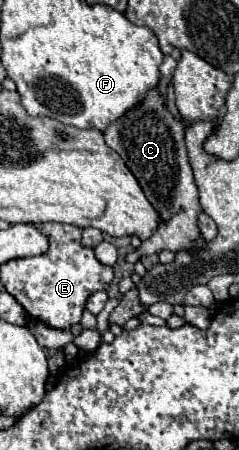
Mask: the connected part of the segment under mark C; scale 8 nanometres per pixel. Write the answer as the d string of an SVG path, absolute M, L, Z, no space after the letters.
M157 88L149 90L149 94L139 106L129 110L117 122L109 124L109 128L105 130L105 142L123 158L123 162L137 178L147 200L159 212L159 228L153 232L151 238L143 240L141 248L128 254L125 260L135 264L139 256L157 254L161 250L171 250L171 252L183 250L189 254L201 250L207 242L203 240L197 228L197 216L201 214L201 204L199 204L199 190L193 180L193 170L187 160L185 128L181 120L173 118L173 114L167 110L165 98L159 96Z

